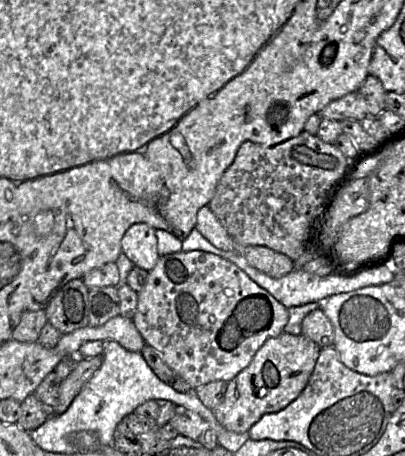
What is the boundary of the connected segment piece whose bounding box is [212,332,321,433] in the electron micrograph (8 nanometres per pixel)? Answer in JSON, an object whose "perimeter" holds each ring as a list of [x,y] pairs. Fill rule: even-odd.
{"perimeter":[[[283,332],[265,341],[249,365],[228,381],[223,401],[212,410],[218,423],[236,433],[248,432],[263,415],[284,409],[306,387],[320,350],[317,343],[303,334]]]}

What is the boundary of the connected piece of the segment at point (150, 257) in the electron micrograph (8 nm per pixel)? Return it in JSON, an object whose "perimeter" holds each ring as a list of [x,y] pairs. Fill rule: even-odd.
{"perimeter":[[[135,223],[125,232],[121,240],[122,253],[136,267],[148,272],[156,265],[159,254],[155,229],[146,223]]]}

